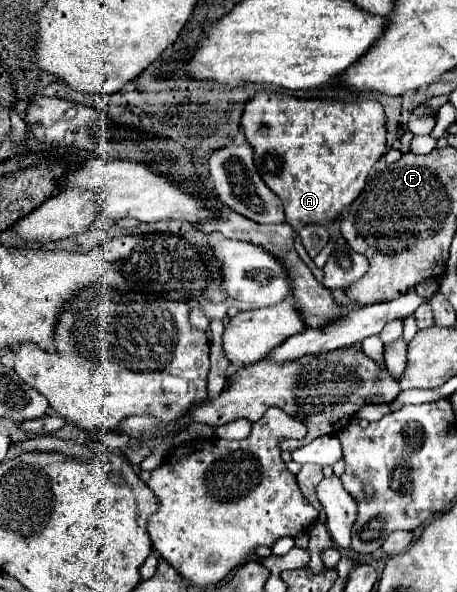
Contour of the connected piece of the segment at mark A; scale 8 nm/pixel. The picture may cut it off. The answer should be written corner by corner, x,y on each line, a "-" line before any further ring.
263,90
263,92
257,92
255,98
245,104
245,112
243,112
243,118
241,118
241,128
243,128
243,134
245,134
247,142
253,148
253,158
255,158
255,166
257,166
259,176
271,188
271,192
275,192
279,196
279,200
283,202
285,216
287,216
287,222
291,226
297,226
297,224
323,224
325,226
325,224
333,222
343,212
343,208
347,208
361,194
373,164
385,154
385,148
387,148
385,146
385,134
387,134
385,132
385,114
383,114
383,106
377,100
361,100
361,102
299,100
299,98
293,98
293,96
285,96
281,92
265,92

